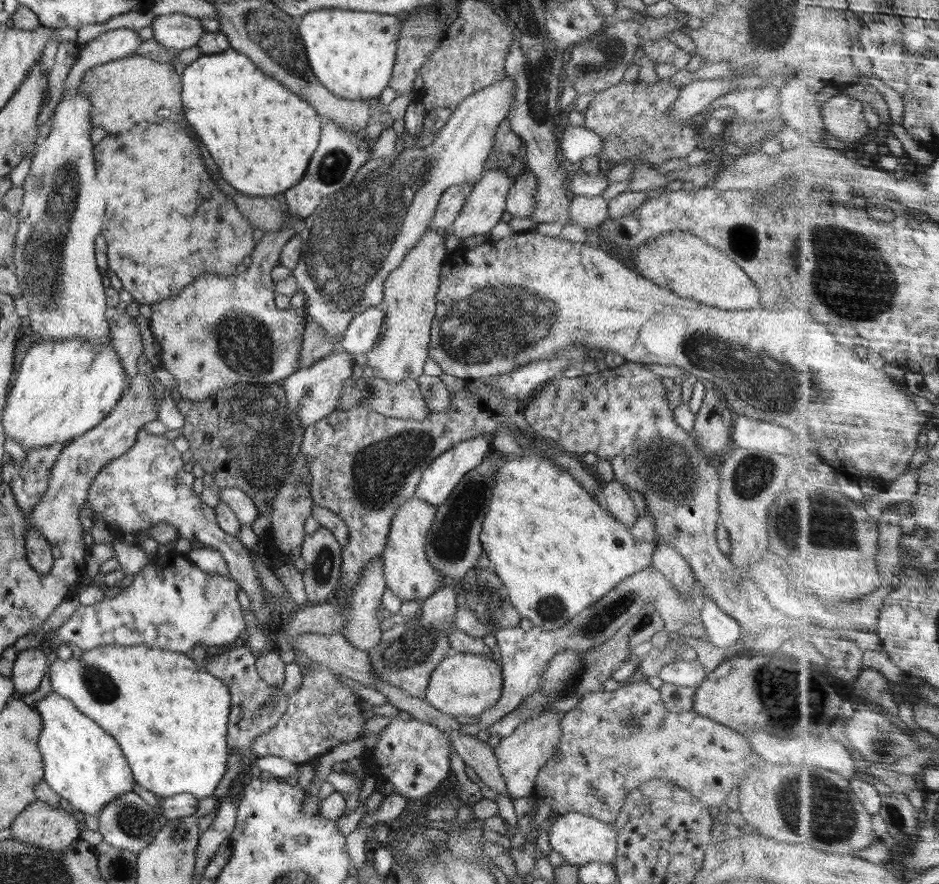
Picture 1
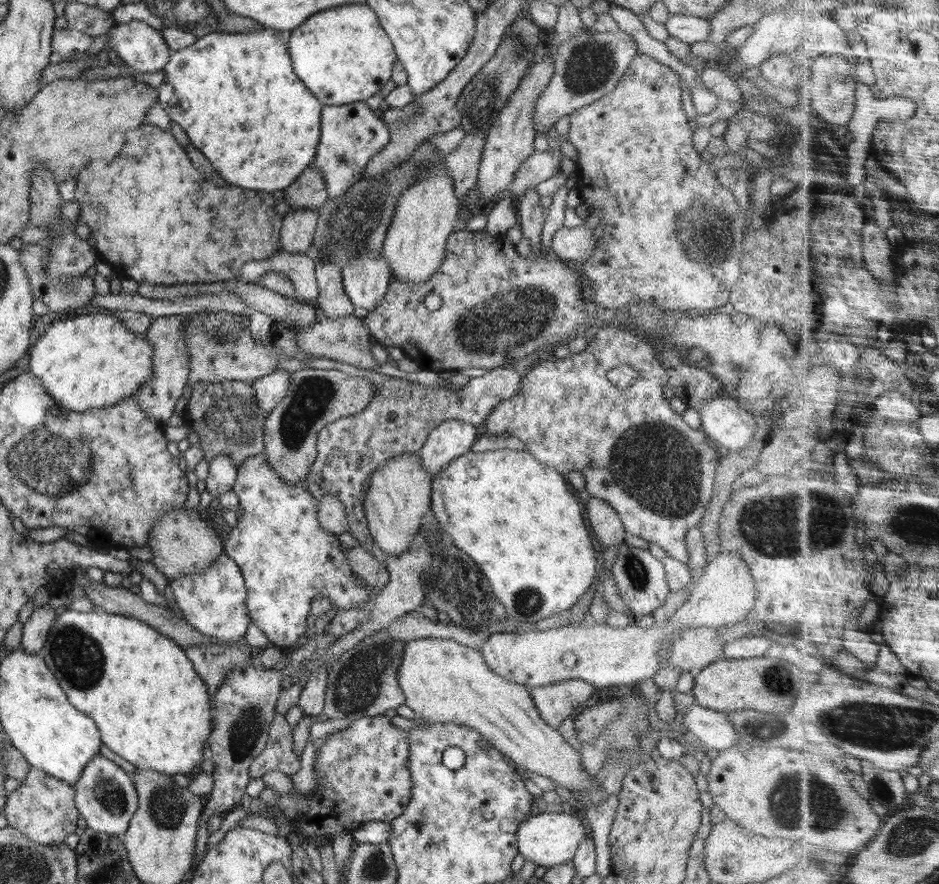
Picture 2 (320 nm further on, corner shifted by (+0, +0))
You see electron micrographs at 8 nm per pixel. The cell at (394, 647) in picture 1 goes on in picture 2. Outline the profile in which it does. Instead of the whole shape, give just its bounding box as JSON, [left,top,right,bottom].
[322,629,406,721]

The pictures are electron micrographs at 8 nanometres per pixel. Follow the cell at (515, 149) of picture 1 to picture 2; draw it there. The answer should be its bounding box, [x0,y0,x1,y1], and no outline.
[457,12,540,136]

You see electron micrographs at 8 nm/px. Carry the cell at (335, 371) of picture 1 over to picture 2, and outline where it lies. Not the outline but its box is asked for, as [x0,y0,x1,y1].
[251,373,291,410]

